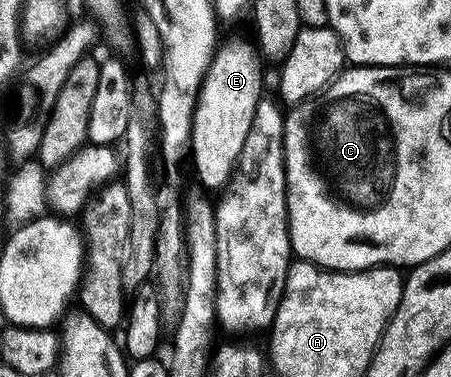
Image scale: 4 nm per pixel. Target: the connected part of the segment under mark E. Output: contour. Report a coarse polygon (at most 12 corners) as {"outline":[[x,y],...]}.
{"outline":[[226,42],[198,87],[197,181],[222,188],[263,97],[251,43]]}

